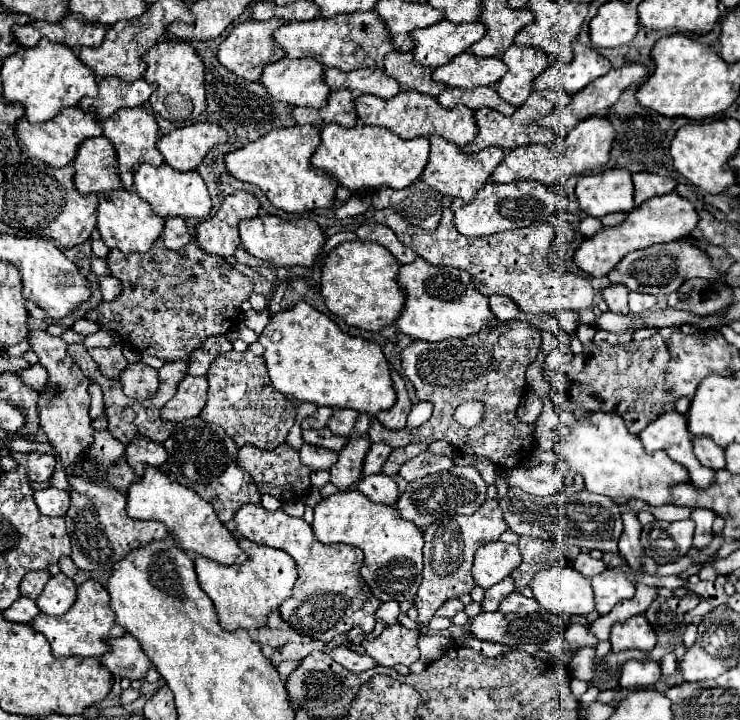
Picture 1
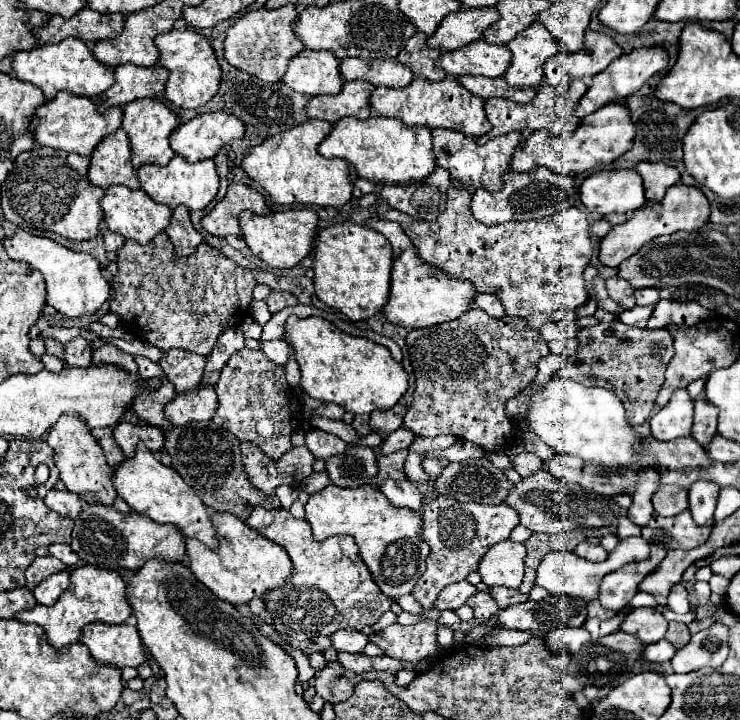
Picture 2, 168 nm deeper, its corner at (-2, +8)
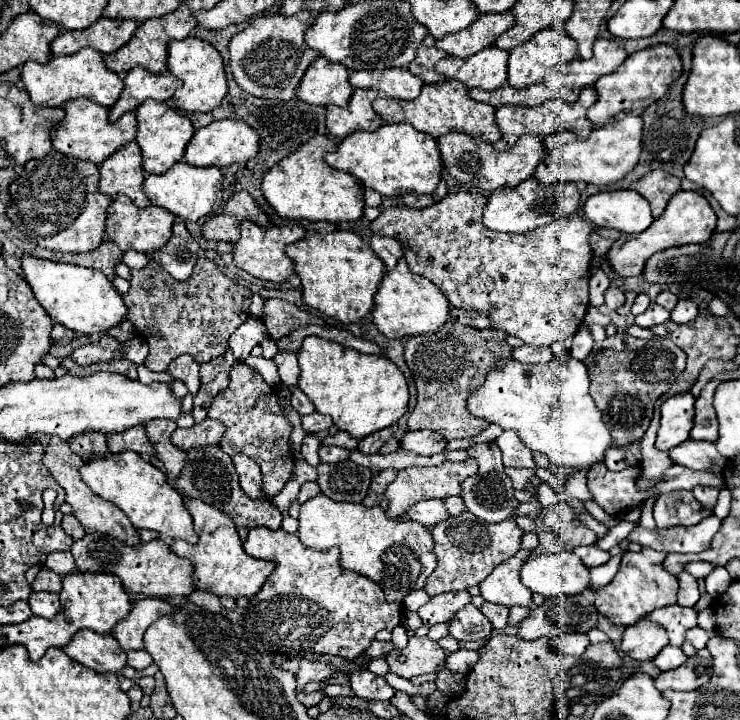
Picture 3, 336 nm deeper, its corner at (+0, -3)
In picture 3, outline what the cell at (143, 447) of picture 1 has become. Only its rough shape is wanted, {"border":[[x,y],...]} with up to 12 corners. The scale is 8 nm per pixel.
{"border":[[145,426],[107,436],[109,452],[133,450],[143,458],[153,456]]}

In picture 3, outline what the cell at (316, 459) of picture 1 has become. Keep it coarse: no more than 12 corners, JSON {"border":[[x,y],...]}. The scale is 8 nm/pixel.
{"border":[[321,446],[321,462],[343,462],[351,450],[339,446]]}

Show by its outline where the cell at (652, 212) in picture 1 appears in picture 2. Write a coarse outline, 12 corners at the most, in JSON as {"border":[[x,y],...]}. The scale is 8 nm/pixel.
{"border":[[673,185],[599,243],[599,261],[619,267],[643,243],[697,231],[709,201]]}

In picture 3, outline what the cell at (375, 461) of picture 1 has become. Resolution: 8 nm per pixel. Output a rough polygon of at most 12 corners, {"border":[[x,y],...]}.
{"border":[[417,430],[401,438],[403,450],[423,456],[445,450],[447,440],[435,430]]}

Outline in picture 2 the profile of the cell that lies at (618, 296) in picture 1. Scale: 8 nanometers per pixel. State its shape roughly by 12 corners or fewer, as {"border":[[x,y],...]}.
{"border":[[621,277],[605,281],[609,297],[623,309],[635,305],[633,289]]}

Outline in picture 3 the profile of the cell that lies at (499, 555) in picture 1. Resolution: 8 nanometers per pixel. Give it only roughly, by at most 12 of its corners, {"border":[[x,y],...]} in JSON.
{"border":[[520,549],[481,584],[487,602],[531,608],[531,590],[519,568],[531,555]]}

